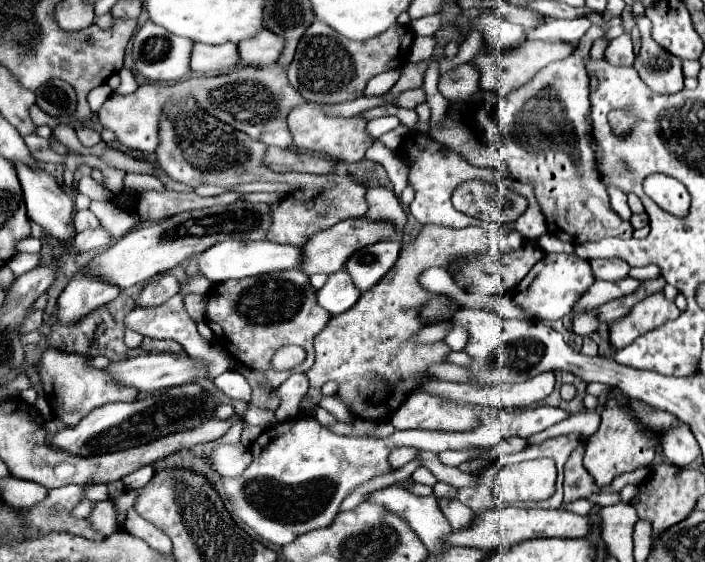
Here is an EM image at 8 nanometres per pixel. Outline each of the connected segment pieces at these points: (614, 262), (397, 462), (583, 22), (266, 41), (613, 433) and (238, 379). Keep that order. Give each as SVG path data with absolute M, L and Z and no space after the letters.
M620 258L590 260L590 266L594 270L594 276L600 280L622 280L630 272L630 266L626 262L622 262Z
M396 448L392 454L390 454L390 464L396 466L396 468L402 468L404 464L408 464L410 460L414 460L418 456L418 448Z
M588 18L574 20L546 20L542 26L528 32L528 40L562 40L562 42L578 42L586 30L592 26Z
M262 30L256 38L250 38L238 44L240 62L244 66L274 64L278 62L282 50L284 50L284 38L270 30Z
M610 398L604 404L598 432L588 438L584 466L594 476L598 486L604 488L610 484L612 478L624 472L634 472L640 466L648 466L656 454L654 446L656 446L656 438L638 422L638 418L634 418L634 414L630 414L628 408L622 406L616 398Z
M228 370L228 372L220 374L220 376L216 376L216 378L214 378L214 384L216 384L216 388L220 388L226 396L230 396L232 400L244 400L244 402L248 402L250 396L252 396L250 384L248 384L246 378L244 378L240 372L236 372L236 370Z

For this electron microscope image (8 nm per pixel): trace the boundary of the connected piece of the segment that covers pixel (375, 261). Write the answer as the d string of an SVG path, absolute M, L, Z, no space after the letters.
M384 240L366 246L364 250L358 250L354 256L350 256L346 262L346 272L352 276L354 284L366 292L376 286L380 278L394 266L402 246L402 240Z

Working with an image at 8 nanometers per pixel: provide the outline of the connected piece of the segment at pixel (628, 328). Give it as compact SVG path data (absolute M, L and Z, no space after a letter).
M662 292L652 294L634 306L626 318L610 326L610 342L614 348L624 348L642 334L666 324L668 320L676 320L678 316L680 310L672 300L668 300Z

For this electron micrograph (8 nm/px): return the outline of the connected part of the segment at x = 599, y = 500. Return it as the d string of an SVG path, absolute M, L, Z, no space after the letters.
M602 490L600 494L588 496L588 500L594 502L594 504L600 504L600 506L610 506L610 504L618 504L620 502L620 494L610 492L610 490Z

